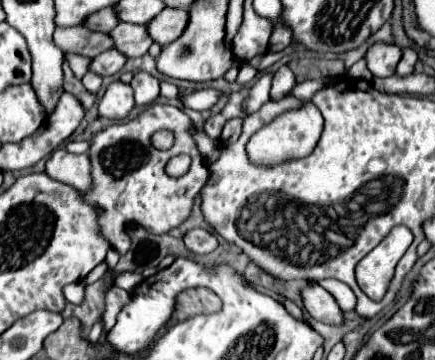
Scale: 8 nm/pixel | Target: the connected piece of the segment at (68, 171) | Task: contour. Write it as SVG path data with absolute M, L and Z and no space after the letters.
M59 148L45 162L45 174L53 180L75 186L77 190L87 190L91 186L87 154L69 154Z

